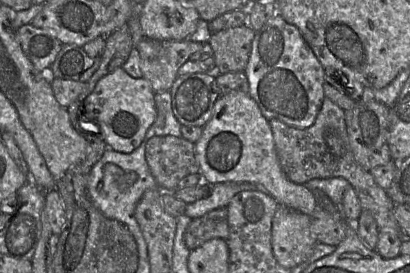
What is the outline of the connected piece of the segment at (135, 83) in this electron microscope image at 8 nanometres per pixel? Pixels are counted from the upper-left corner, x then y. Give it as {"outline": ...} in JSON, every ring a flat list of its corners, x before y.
{"outline":[[122,67,100,79,83,105,98,121,100,135,104,134,108,148,121,153,129,154,139,148,157,117,155,92,150,82,143,77,131,77]]}

